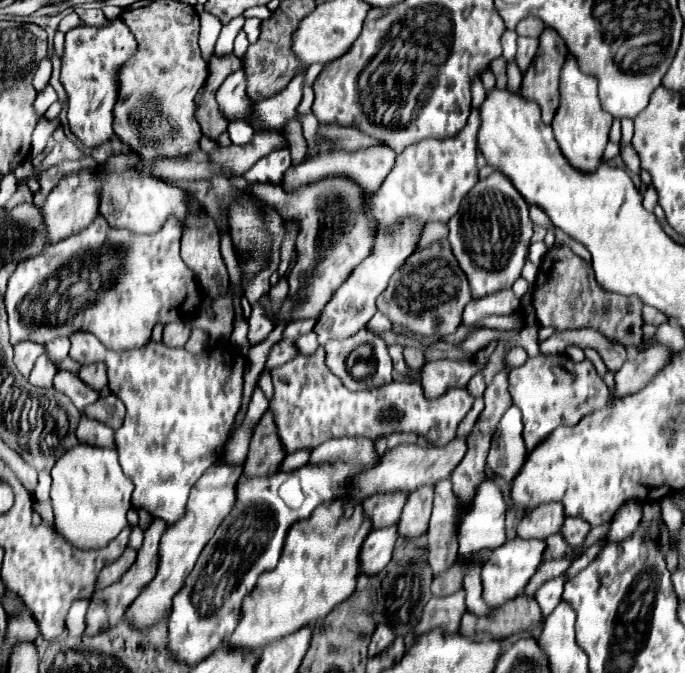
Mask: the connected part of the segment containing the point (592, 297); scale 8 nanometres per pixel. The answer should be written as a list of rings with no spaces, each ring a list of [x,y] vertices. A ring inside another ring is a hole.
[[[554,246],[552,252],[544,258],[540,274],[534,284],[534,310],[540,326],[552,326],[558,332],[570,328],[596,328],[612,342],[616,342],[616,334],[624,334],[624,338],[640,336],[642,340],[642,300],[636,296],[620,296],[602,290],[594,278],[592,264],[584,262],[566,246]]]

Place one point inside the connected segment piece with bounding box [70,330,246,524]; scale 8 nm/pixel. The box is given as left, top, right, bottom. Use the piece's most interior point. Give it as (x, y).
(175, 427)

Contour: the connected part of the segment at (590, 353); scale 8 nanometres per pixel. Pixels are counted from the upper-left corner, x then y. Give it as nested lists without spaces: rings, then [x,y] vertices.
[[[586,348],[584,350],[584,352],[585,352],[586,358],[591,360],[591,362],[595,366],[598,374],[601,377],[603,377],[605,375],[605,373],[607,372],[607,368],[606,368],[604,362],[602,361],[602,359],[600,358],[599,354],[595,350],[592,350],[590,348]]]

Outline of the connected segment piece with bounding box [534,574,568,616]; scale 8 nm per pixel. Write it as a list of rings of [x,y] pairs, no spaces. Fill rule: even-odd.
[[[566,574],[548,580],[546,584],[542,584],[536,594],[534,600],[540,604],[540,610],[544,612],[544,616],[550,616],[552,610],[558,606],[558,602],[562,600],[562,592],[564,592],[564,584],[566,584]]]

